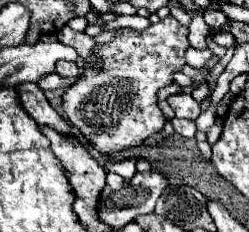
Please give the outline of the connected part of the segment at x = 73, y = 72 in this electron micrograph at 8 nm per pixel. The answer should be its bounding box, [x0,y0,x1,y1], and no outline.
[55,60,79,78]

